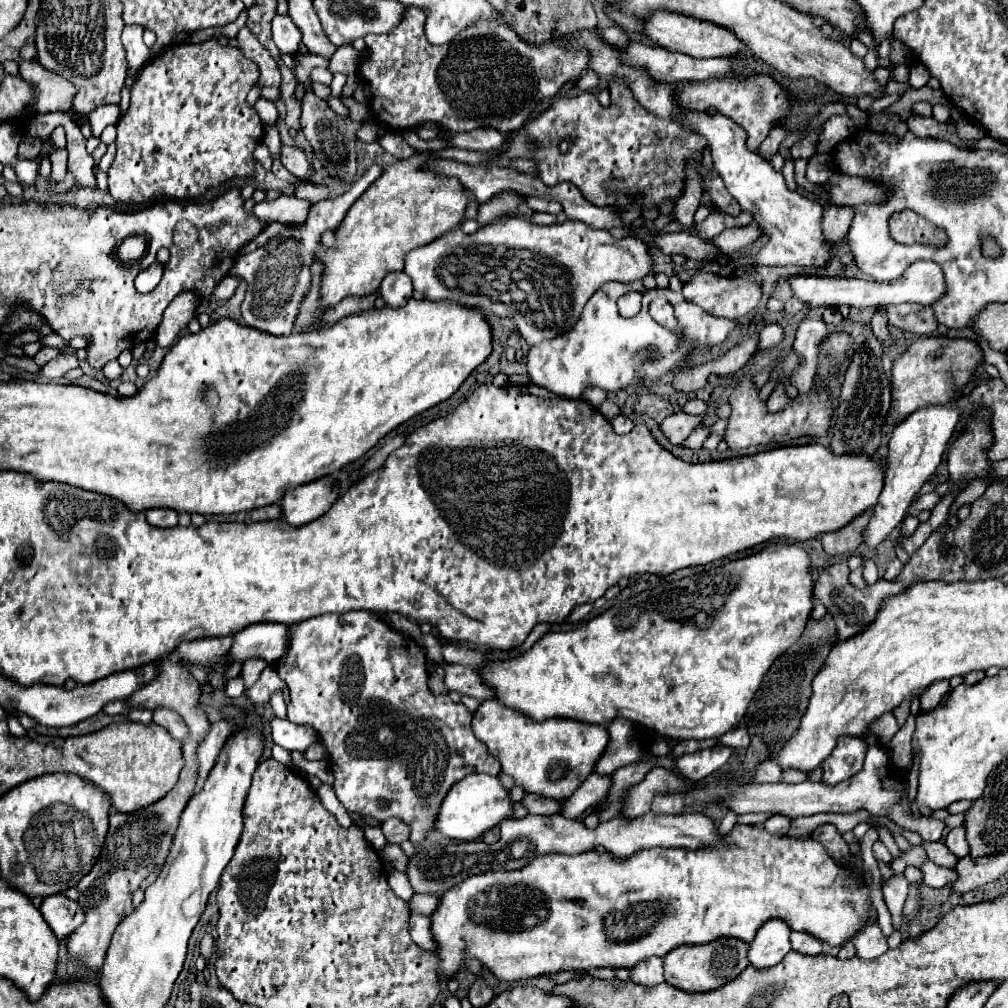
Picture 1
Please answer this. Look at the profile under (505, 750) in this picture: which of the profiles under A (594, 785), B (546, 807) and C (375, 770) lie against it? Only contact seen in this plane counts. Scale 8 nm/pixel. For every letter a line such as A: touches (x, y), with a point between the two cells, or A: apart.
A: touches (579, 786)
B: touches (546, 796)
C: touches (484, 743)

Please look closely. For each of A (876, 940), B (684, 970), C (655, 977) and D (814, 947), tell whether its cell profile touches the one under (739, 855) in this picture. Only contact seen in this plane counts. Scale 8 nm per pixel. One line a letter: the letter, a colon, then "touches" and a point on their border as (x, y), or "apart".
A: touches (861, 929)
B: touches (707, 943)
C: touches (645, 959)
D: touches (809, 935)

